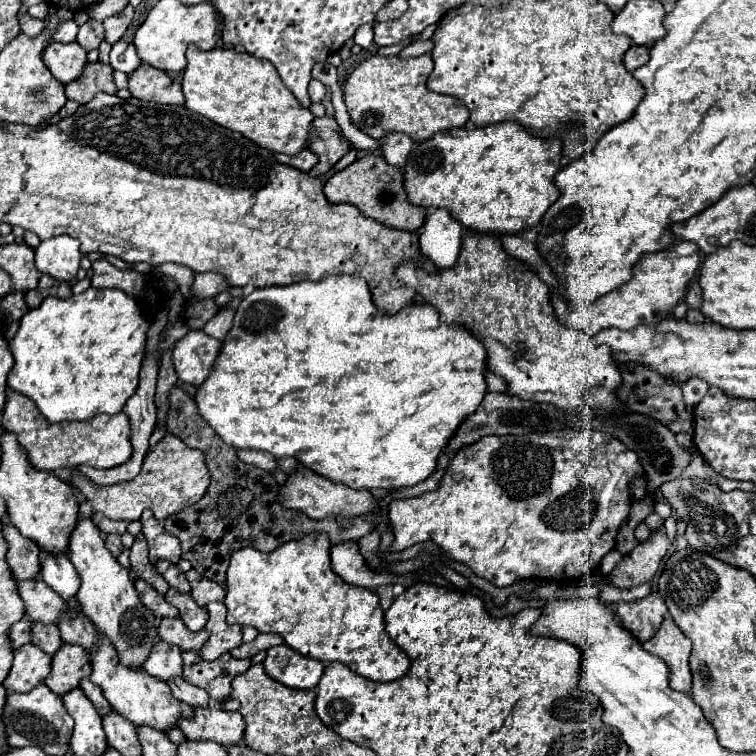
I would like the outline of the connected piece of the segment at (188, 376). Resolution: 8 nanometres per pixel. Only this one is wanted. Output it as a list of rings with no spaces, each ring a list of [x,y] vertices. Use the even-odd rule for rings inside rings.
[[[189,330],[181,340],[177,340],[171,350],[177,378],[187,384],[199,386],[207,378],[219,354],[217,344],[221,342],[203,334],[201,330]]]

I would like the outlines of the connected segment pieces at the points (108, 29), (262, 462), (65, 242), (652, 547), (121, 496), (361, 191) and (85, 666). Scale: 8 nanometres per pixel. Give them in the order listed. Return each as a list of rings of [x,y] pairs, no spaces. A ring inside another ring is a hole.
[[[127,4],[119,14],[109,16],[109,18],[103,20],[103,26],[105,26],[105,40],[107,40],[109,44],[115,44],[115,42],[123,36],[123,32],[127,30],[127,26],[129,26],[131,20],[133,20],[133,12],[135,12],[133,6]]]
[[[241,450],[237,452],[237,456],[247,462],[247,464],[253,464],[261,470],[267,470],[267,472],[275,472],[277,470],[277,460],[269,454],[269,452],[263,452],[263,450]]]
[[[65,234],[43,240],[35,250],[37,270],[61,282],[69,282],[77,276],[79,260],[81,260],[79,240]]]
[[[657,532],[647,544],[635,546],[635,550],[609,574],[614,585],[628,589],[651,582],[669,546],[672,546],[671,540],[661,532]]]
[[[165,434],[155,448],[151,448],[145,456],[143,468],[131,482],[111,484],[111,486],[95,486],[81,472],[73,470],[69,482],[89,500],[93,512],[103,512],[111,520],[139,520],[141,512],[149,508],[157,520],[165,520],[167,516],[199,502],[209,486],[209,470],[205,466],[205,454],[197,448],[189,448],[183,440],[173,434]]]
[[[365,154],[345,170],[333,174],[325,182],[323,192],[331,204],[353,204],[361,210],[363,216],[397,230],[417,232],[425,220],[425,208],[415,206],[407,200],[401,172],[389,166],[383,158],[379,158],[379,154]]]
[[[63,642],[59,652],[55,652],[51,662],[51,674],[47,676],[45,684],[51,692],[63,696],[65,692],[79,686],[83,678],[91,674],[91,664],[87,652],[77,644]]]

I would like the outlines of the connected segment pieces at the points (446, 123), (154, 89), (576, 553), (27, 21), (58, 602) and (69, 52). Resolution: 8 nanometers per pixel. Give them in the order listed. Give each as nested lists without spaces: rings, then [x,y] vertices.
[[[429,54],[407,60],[401,60],[399,56],[369,56],[349,74],[343,84],[343,100],[347,104],[351,122],[371,138],[403,132],[415,142],[425,142],[437,132],[465,126],[469,120],[469,110],[461,100],[427,90],[425,82],[431,68],[433,60]]]
[[[145,62],[127,76],[127,84],[131,96],[139,100],[155,100],[159,104],[183,104],[185,100],[179,82],[173,82],[163,70],[147,66]]]
[[[563,428],[559,432],[545,432],[545,434],[527,434],[527,436],[483,436],[475,444],[461,448],[449,462],[437,490],[425,492],[419,498],[407,498],[407,500],[395,500],[389,508],[389,522],[393,528],[393,546],[391,550],[405,550],[419,542],[435,542],[443,554],[455,562],[461,562],[469,566],[477,576],[493,582],[495,586],[511,586],[513,582],[521,578],[571,578],[585,572],[593,572],[599,568],[599,562],[605,554],[609,554],[615,546],[615,536],[619,532],[619,526],[629,514],[631,498],[629,498],[629,484],[635,478],[645,478],[645,470],[639,462],[639,456],[629,450],[623,442],[617,438],[599,432],[599,430],[573,430]]]
[[[29,14],[27,16],[21,16],[19,18],[19,24],[21,24],[21,32],[35,38],[39,34],[43,34],[47,30],[47,22],[45,20],[39,20],[39,18],[31,18]]]
[[[17,580],[17,592],[25,604],[29,620],[53,624],[65,608],[65,600],[55,594],[43,580]]]
[[[51,42],[43,50],[43,62],[57,80],[67,84],[83,72],[83,66],[87,62],[87,50],[83,50],[75,42],[71,42],[71,44]]]

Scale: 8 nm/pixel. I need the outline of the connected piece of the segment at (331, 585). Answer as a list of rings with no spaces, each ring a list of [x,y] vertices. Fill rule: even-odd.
[[[317,532],[305,536],[303,540],[295,542],[291,540],[287,544],[281,544],[275,552],[263,554],[251,546],[235,550],[231,554],[225,580],[227,594],[223,602],[227,606],[227,624],[241,622],[239,626],[253,626],[259,632],[273,632],[283,636],[287,644],[269,648],[263,666],[271,678],[289,688],[297,690],[315,688],[325,670],[323,662],[343,662],[351,666],[355,674],[375,682],[393,682],[405,676],[409,670],[409,656],[385,632],[383,608],[379,604],[377,594],[369,588],[347,584],[339,574],[335,574],[329,560],[329,548],[331,548],[329,538]]]

